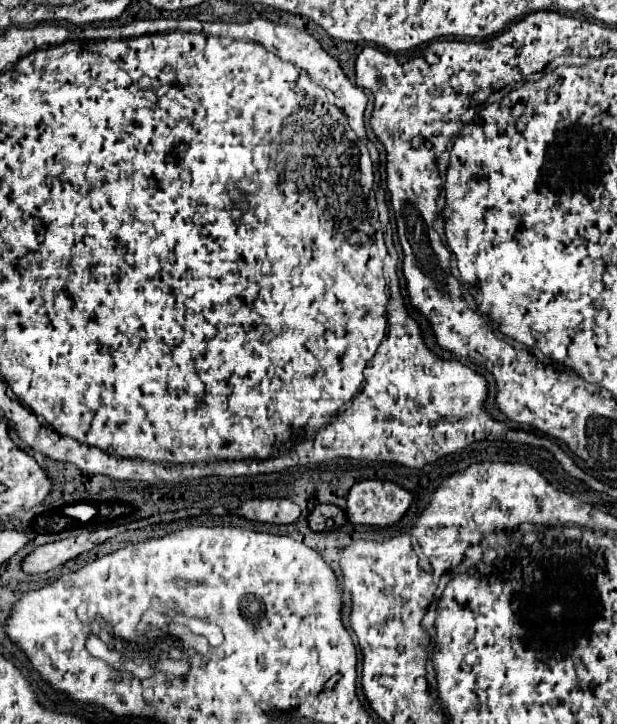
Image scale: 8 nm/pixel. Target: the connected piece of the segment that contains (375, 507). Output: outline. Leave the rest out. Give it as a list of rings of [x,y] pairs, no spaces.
[[[359,481],[349,491],[347,517],[353,525],[387,527],[403,519],[413,495],[391,481]]]

